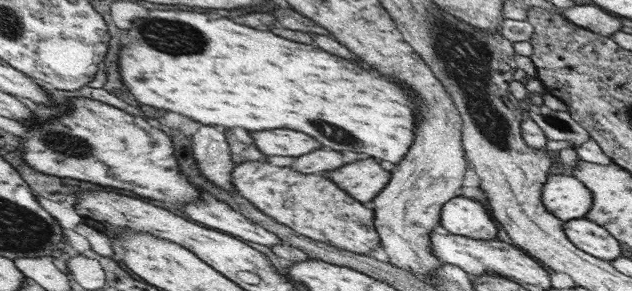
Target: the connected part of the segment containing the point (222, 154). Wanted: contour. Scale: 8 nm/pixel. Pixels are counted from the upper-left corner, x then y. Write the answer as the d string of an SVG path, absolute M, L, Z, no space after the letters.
M201 126L199 132L193 136L193 152L198 170L204 177L209 178L224 194L237 194L232 184L232 171L235 164L231 161L231 152L229 152L229 146L227 146L227 140L225 140L225 132L233 132L233 134L245 132L245 136L249 134L247 130L241 130L241 128L223 130L219 126Z

